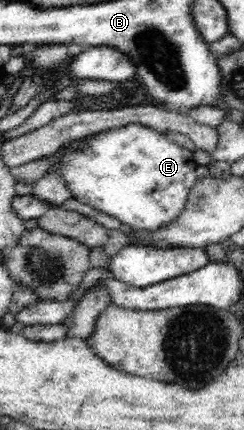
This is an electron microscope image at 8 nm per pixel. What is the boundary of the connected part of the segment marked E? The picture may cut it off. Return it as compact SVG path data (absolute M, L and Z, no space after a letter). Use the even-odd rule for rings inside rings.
M139 123L113 127L81 138L85 138L85 145L79 151L63 153L49 165L46 174L56 173L70 191L71 198L110 215L121 224L129 225L135 232L155 231L173 221L181 213L190 195L190 189L198 179L195 169L199 164L193 159L194 151L173 143L164 133Z

